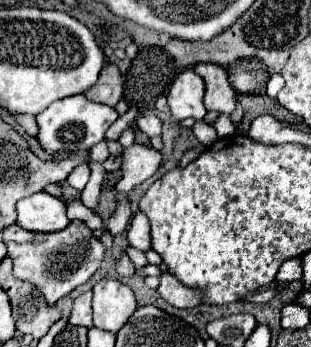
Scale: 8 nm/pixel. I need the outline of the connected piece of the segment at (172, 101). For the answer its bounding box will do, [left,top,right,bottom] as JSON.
[168,69,206,121]

